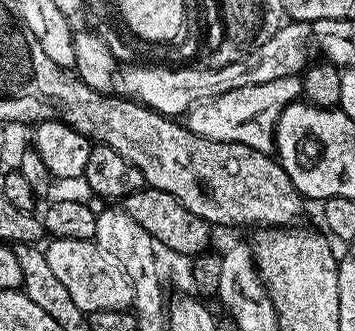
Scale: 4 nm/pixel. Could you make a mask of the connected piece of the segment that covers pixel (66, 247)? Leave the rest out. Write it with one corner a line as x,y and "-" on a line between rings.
65,238
52,239
50,243
45,248
49,267
83,312
104,312
113,306
127,306
132,303
133,293
127,271
119,265
117,258
113,258
113,254
101,250
94,240

